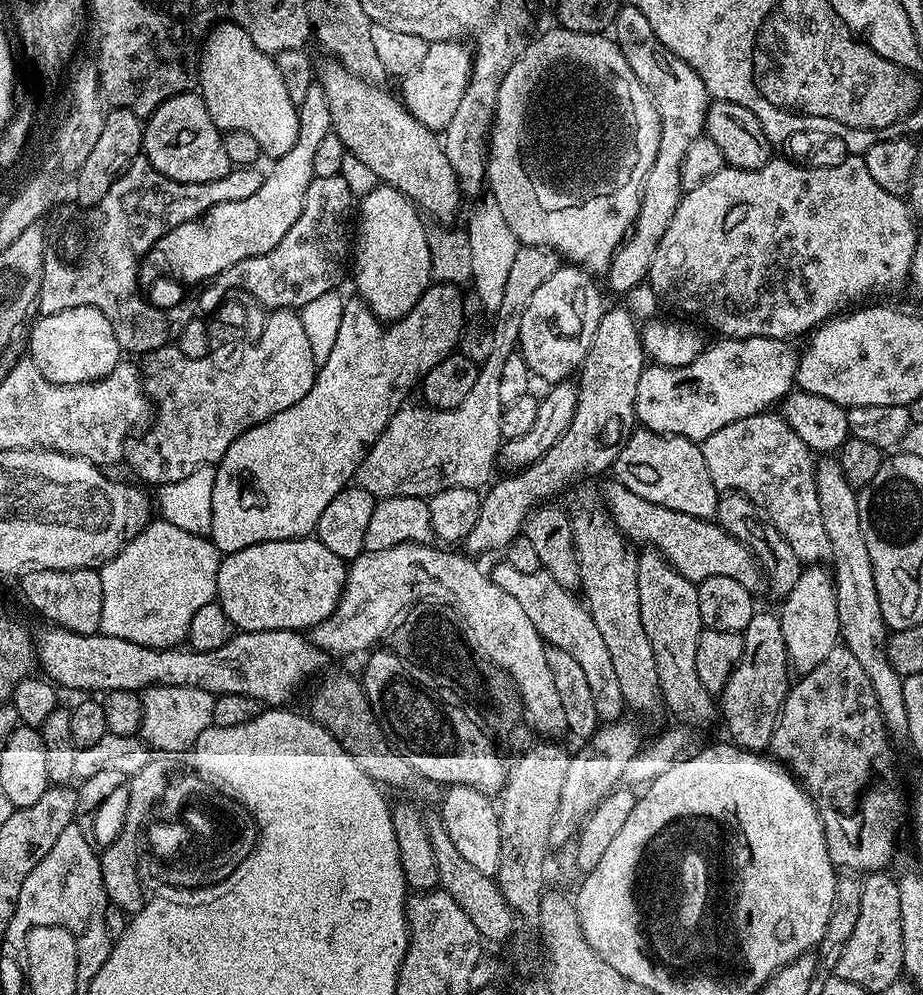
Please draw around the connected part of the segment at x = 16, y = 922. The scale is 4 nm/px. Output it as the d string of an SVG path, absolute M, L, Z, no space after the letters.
M74 822L66 826L66 830L58 834L50 854L46 854L46 858L42 858L42 862L38 862L38 866L30 870L30 878L26 878L26 883L22 885L22 894L18 894L14 918L10 918L10 926L2 933L2 940L12 940L12 944L20 944L20 932L29 932L34 927L42 926L64 927L73 936L80 954L92 952L93 961L96 962L105 960L111 954L114 940L108 935L104 917L109 904L108 895L102 886L100 857L97 849L92 847L93 841L88 840L86 834L82 834L79 823Z

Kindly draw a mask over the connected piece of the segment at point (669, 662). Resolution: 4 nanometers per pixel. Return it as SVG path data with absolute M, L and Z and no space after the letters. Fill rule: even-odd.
M655 550L641 551L636 565L638 610L642 610L642 626L646 630L646 638L650 638L650 650L654 650L663 707L668 707L684 726L717 719L717 701L713 693L702 686L698 678L698 666L694 662L698 654L698 638L705 629L698 614L697 585L682 578L682 574L678 574L678 570L674 570L674 566L670 566Z

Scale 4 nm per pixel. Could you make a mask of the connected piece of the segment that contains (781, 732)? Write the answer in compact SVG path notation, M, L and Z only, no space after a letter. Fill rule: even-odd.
M837 646L822 658L822 662L818 662L818 666L814 666L814 670L803 673L799 679L786 694L786 702L772 735L771 755L803 783L805 792L816 801L820 821L824 824L824 836L828 839L826 850L837 869L851 870L856 874L887 869L896 852L896 832L892 828L899 826L904 816L904 804L900 801L895 778L888 773L892 768L894 741L884 725L878 698L874 698L874 689L870 687L870 678L866 678L866 670L862 670L858 658L854 658L848 648ZM864 823L885 824L888 829L881 840L859 840L856 831Z

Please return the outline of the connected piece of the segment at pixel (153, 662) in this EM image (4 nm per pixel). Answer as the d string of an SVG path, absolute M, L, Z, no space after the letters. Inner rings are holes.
M44 626L34 636L38 668L52 684L64 688L77 688L80 694L107 694L114 690L126 690L139 693L145 688L157 684L162 686L182 686L197 688L211 692L218 697L222 694L246 694L260 701L264 706L284 706L287 700L323 666L326 654L318 645L312 643L307 635L291 628L282 630L258 630L257 632L237 631L226 642L226 646L218 646L218 650L194 652L184 646L174 648L147 648L134 642L126 642L126 638L114 638L97 634L83 636L65 628Z

